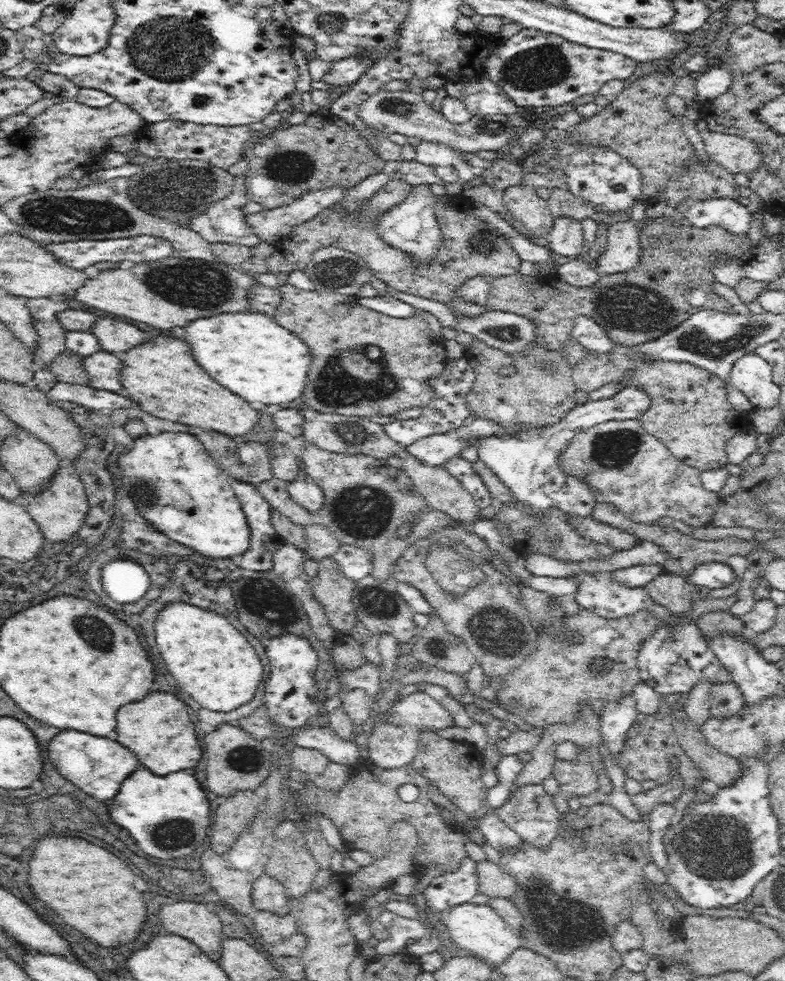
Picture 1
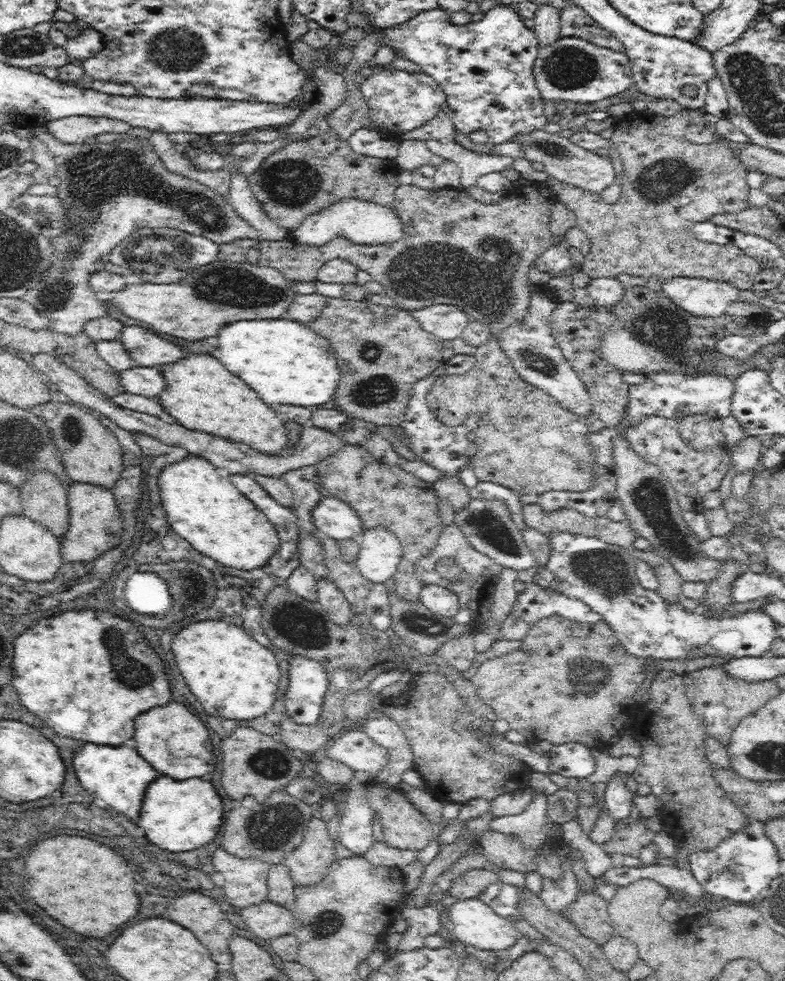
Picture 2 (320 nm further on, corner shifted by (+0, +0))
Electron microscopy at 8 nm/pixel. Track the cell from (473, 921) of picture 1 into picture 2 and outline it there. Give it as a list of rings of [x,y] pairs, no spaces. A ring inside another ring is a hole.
[[[476,897],[456,901],[450,905],[447,912],[451,920],[450,926],[453,927],[456,938],[465,944],[471,944],[482,950],[504,950],[510,948],[522,937],[509,918],[500,916]]]

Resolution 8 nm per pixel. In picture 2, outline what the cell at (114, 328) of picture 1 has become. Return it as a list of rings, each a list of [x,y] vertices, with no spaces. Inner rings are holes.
[[[138,325],[122,326],[118,338],[130,360],[137,366],[162,366],[182,356],[178,346],[166,342],[160,334],[149,332]]]

